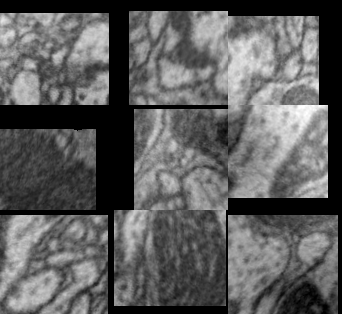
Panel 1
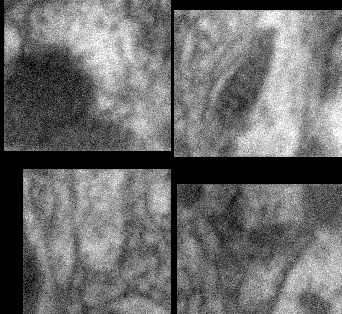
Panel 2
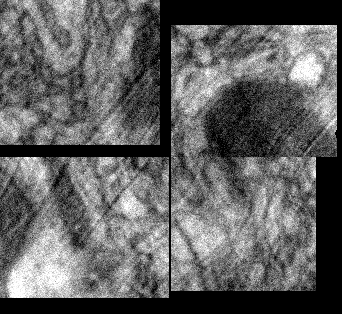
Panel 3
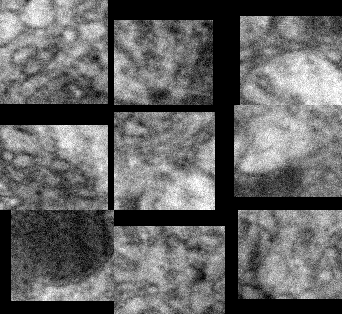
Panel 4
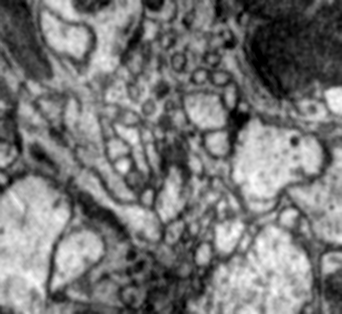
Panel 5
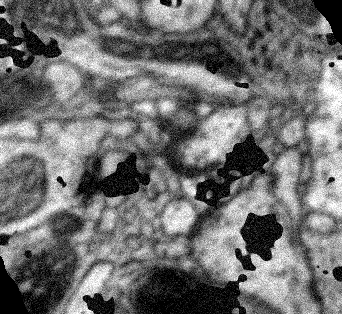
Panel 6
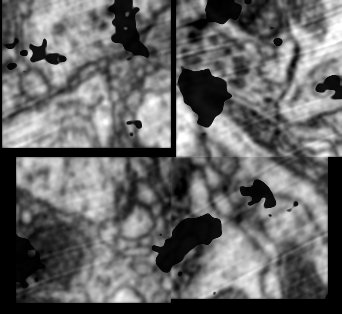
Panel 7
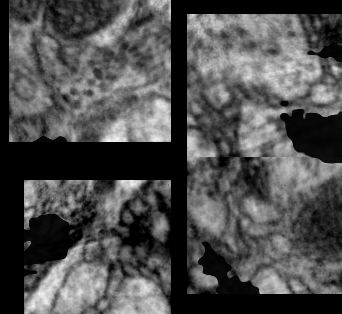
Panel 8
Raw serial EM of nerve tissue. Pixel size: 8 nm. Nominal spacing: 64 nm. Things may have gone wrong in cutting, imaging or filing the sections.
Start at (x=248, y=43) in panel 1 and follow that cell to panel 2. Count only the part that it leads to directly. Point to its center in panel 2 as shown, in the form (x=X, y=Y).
(x=271, y=194)

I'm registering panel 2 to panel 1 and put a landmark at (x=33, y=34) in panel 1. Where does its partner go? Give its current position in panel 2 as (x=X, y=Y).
(x=161, y=255)

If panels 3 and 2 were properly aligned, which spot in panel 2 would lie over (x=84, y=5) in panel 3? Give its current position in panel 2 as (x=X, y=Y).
(x=77, y=191)

